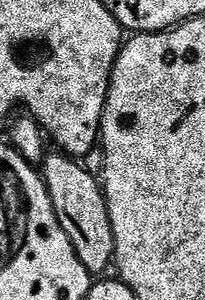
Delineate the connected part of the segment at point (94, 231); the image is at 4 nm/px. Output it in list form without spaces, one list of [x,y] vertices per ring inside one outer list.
[[[63,153],[45,154],[42,164],[42,178],[48,186],[50,201],[54,205],[54,213],[58,217],[58,225],[70,237],[70,245],[74,245],[74,253],[86,265],[86,269],[94,277],[103,276],[107,266],[116,258],[116,242],[114,229],[110,225],[110,213],[104,200],[104,188],[101,180],[96,179],[84,168],[81,160],[73,159]]]

